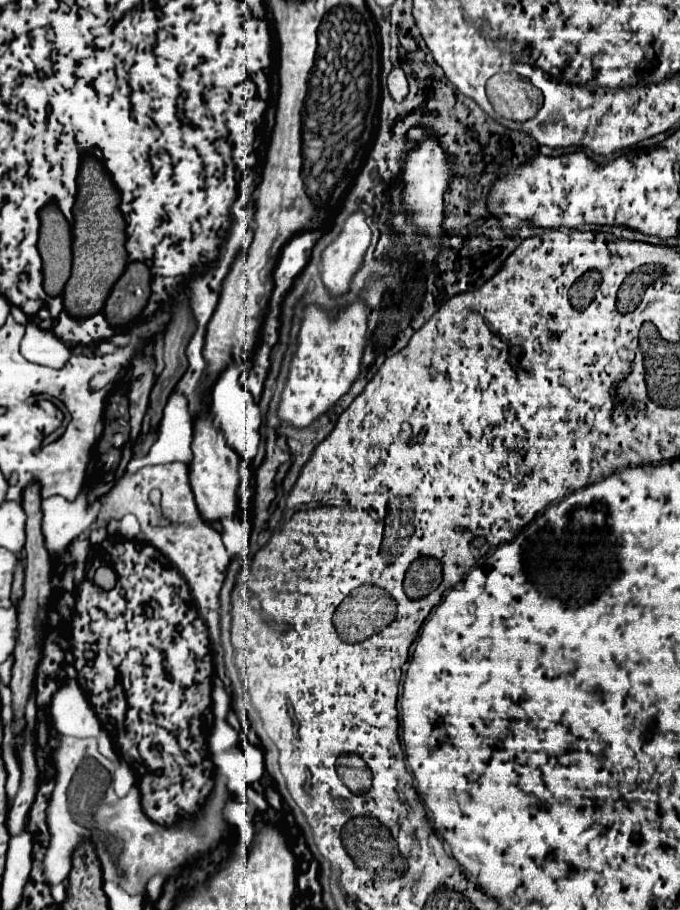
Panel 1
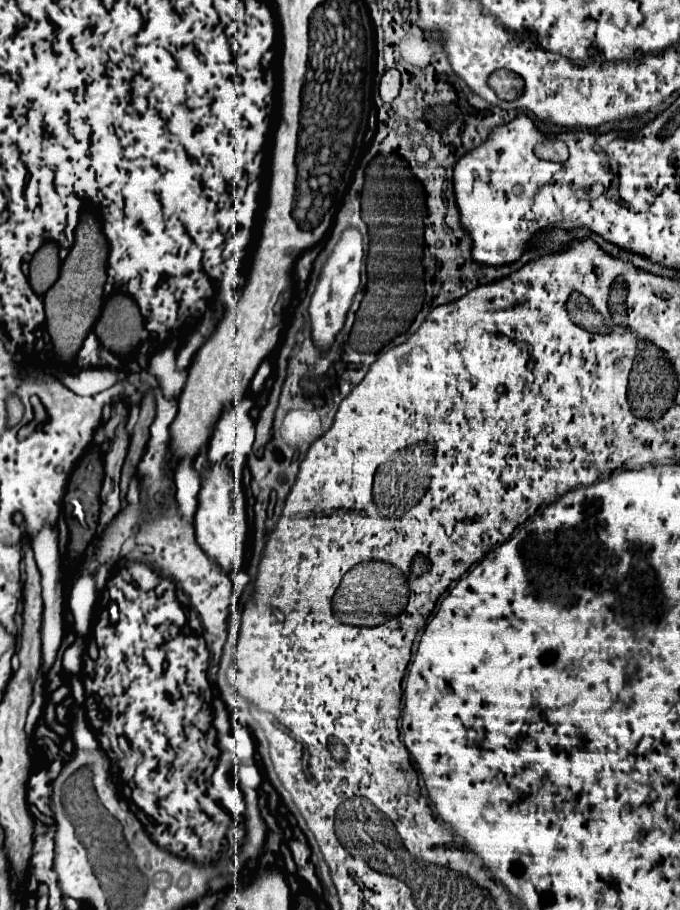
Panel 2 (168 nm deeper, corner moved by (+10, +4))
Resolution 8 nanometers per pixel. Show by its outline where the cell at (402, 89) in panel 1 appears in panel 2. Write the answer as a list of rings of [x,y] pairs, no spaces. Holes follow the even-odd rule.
[[[386,69],[380,81],[380,97],[384,101],[394,101],[400,91],[400,73],[396,69]]]

